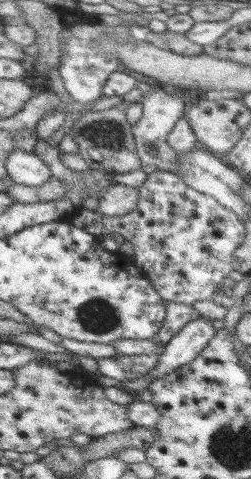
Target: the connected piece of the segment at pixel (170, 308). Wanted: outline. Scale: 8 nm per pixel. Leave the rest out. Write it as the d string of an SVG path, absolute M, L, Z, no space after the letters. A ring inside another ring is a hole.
M163 302L165 316L152 342L164 346L188 323L197 320L201 314L196 314L192 306L176 302Z

